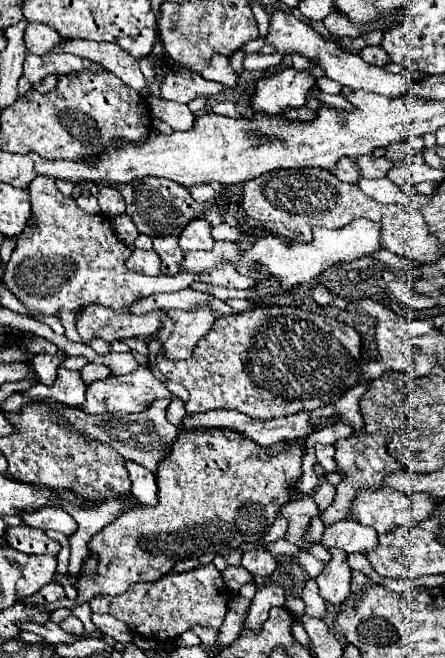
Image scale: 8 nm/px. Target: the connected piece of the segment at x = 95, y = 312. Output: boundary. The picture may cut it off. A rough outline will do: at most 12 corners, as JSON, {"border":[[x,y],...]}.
{"border":[[89,304],[79,314],[83,342],[97,336],[149,338],[157,334],[163,310],[133,316]]}

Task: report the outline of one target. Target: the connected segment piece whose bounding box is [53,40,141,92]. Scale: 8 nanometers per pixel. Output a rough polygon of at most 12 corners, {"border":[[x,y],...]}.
{"border":[[67,40],[53,54],[101,64],[141,92],[139,60],[117,44]]}

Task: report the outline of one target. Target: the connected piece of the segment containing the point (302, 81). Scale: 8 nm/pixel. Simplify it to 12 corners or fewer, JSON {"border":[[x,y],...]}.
{"border":[[285,68],[257,82],[253,112],[281,114],[299,108],[309,88],[325,76]]}

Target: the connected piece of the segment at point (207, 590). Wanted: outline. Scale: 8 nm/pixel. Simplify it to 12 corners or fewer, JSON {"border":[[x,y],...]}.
{"border":[[213,564],[95,596],[159,642],[221,628],[231,592]]}

